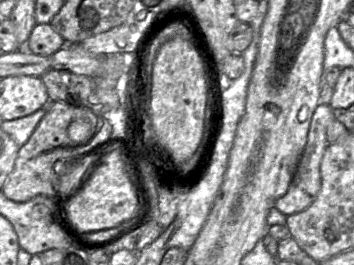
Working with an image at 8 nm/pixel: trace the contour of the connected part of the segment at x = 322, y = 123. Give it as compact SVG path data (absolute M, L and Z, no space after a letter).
M318 104L312 115L307 135L307 142L297 164L289 188L287 192L283 196L279 197L274 203L274 207L285 216L305 210L316 199L321 188L320 163L328 145L326 130L334 119L335 116L330 105Z

